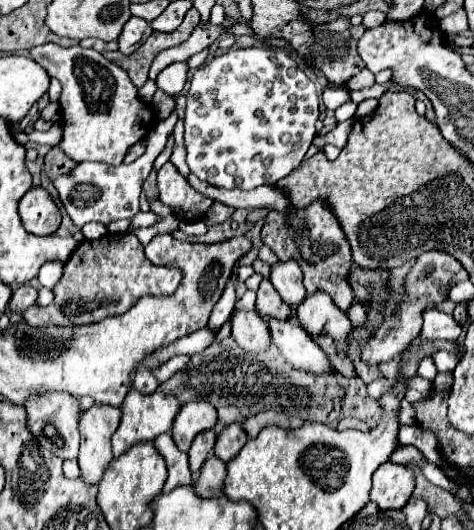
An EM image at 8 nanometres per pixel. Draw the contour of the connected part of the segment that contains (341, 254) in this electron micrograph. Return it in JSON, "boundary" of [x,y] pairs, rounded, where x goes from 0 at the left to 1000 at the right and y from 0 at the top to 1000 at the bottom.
{"boundary":[[[673,381],[652,385],[639,396],[627,396],[614,411],[593,408],[584,396],[572,396],[563,404],[559,426],[551,434],[551,453],[555,460],[563,460],[593,494],[618,487],[631,494],[639,517],[643,517],[643,547],[648,555],[665,555],[665,551],[690,551],[707,577],[719,581],[724,589],[732,589],[745,574],[745,555],[736,536],[728,532],[732,513],[741,506],[741,472],[736,472],[736,457],[715,426],[715,419],[707,415],[703,400]]]}

